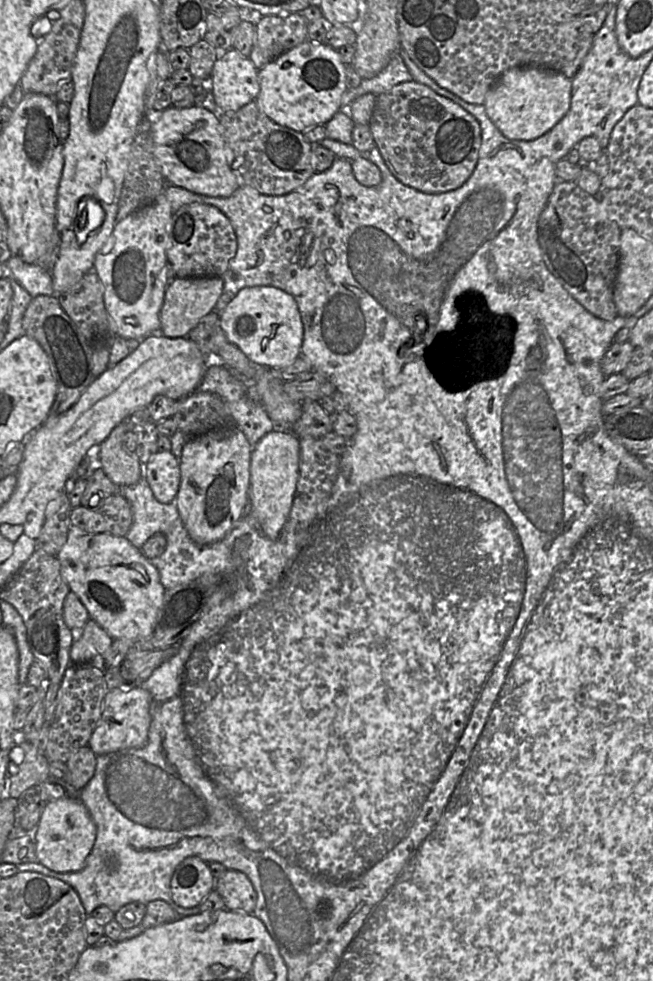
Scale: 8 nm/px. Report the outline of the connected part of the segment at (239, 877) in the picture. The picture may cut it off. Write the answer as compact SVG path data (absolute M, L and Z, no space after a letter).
M226 870L216 880L215 890L221 896L225 909L253 914L257 902L257 893L250 879L244 873Z

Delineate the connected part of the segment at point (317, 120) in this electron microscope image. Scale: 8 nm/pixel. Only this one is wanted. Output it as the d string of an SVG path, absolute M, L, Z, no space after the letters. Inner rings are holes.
M308 39L263 66L257 74L260 90L255 101L259 109L273 122L297 132L324 126L339 111L342 95L347 89L345 66L338 51L325 43Z

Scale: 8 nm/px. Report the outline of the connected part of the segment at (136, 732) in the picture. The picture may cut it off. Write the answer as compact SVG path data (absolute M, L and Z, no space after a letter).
M142 686L129 690L120 688L108 690L104 698L101 718L93 731L88 746L97 756L145 746L149 738L152 720L150 706L150 693Z

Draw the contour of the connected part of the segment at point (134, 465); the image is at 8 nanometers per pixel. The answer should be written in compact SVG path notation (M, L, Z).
M124 423L116 426L109 436L98 448L99 458L102 468L110 480L119 486L133 485L137 483L143 476L143 465L134 453L128 453L123 447L123 437L127 432L127 428Z

